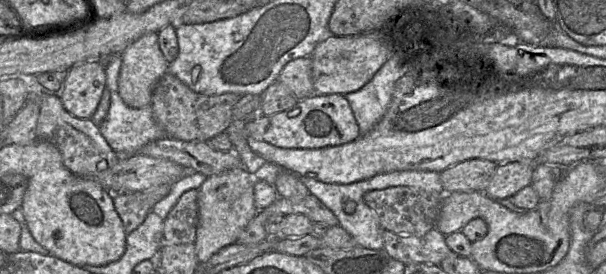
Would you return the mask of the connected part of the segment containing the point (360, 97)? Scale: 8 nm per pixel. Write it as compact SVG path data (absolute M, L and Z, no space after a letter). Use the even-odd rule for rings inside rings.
M394 50L394 55L364 87L344 95L361 134L371 131L383 118L391 103L396 82L408 71L409 62L405 60L405 50Z

